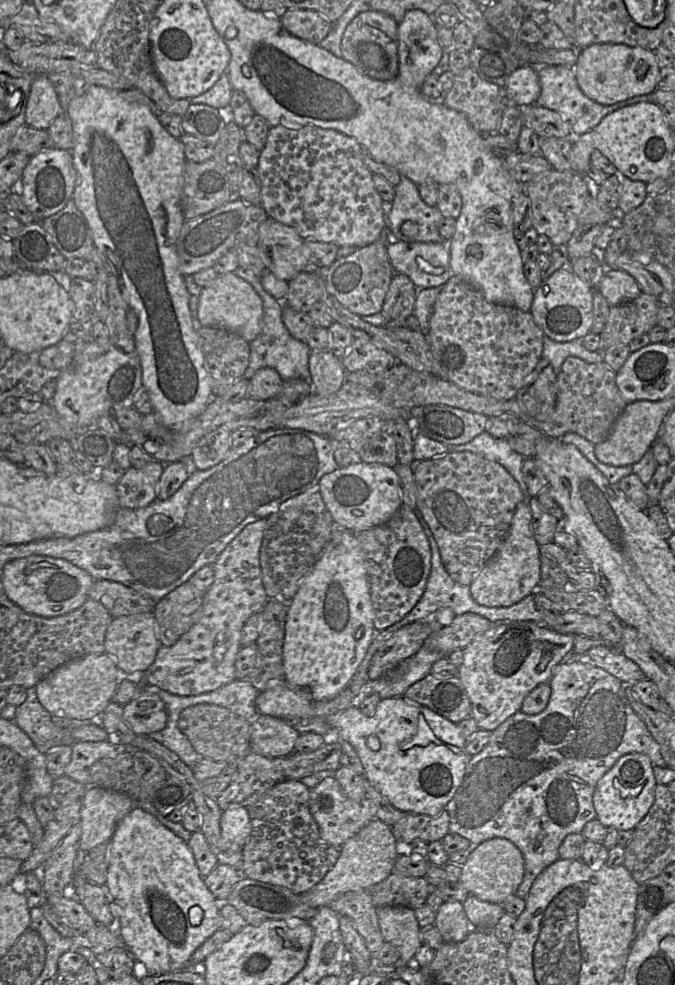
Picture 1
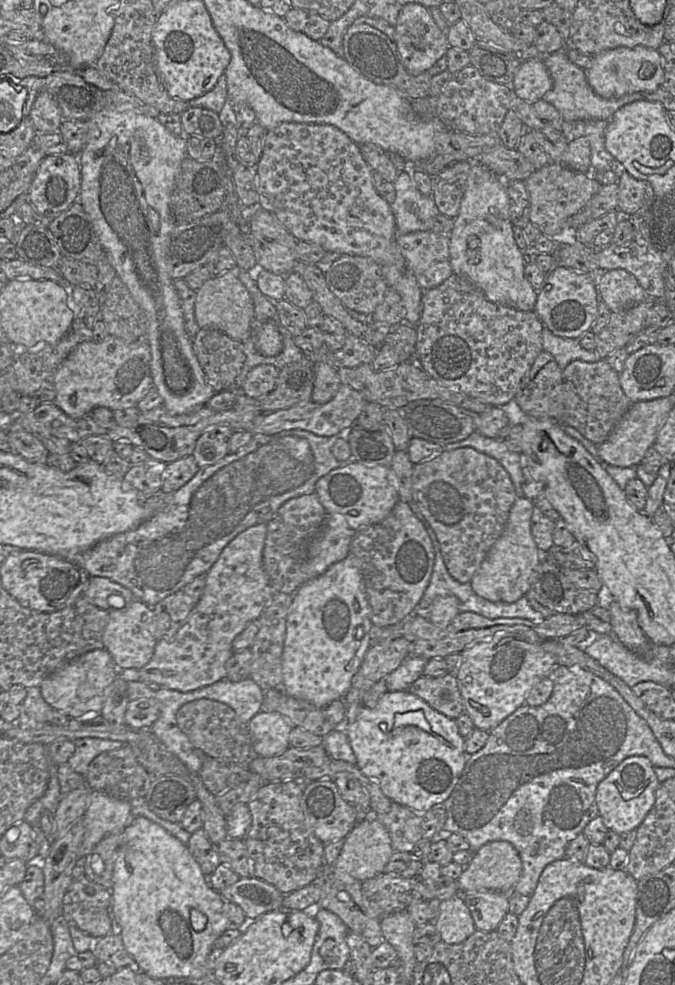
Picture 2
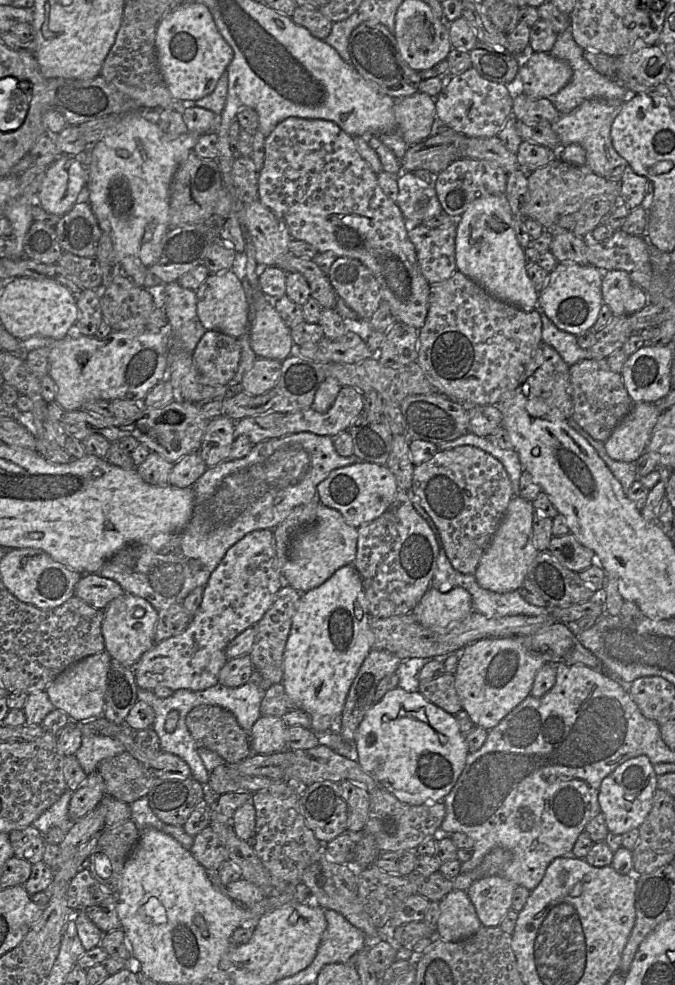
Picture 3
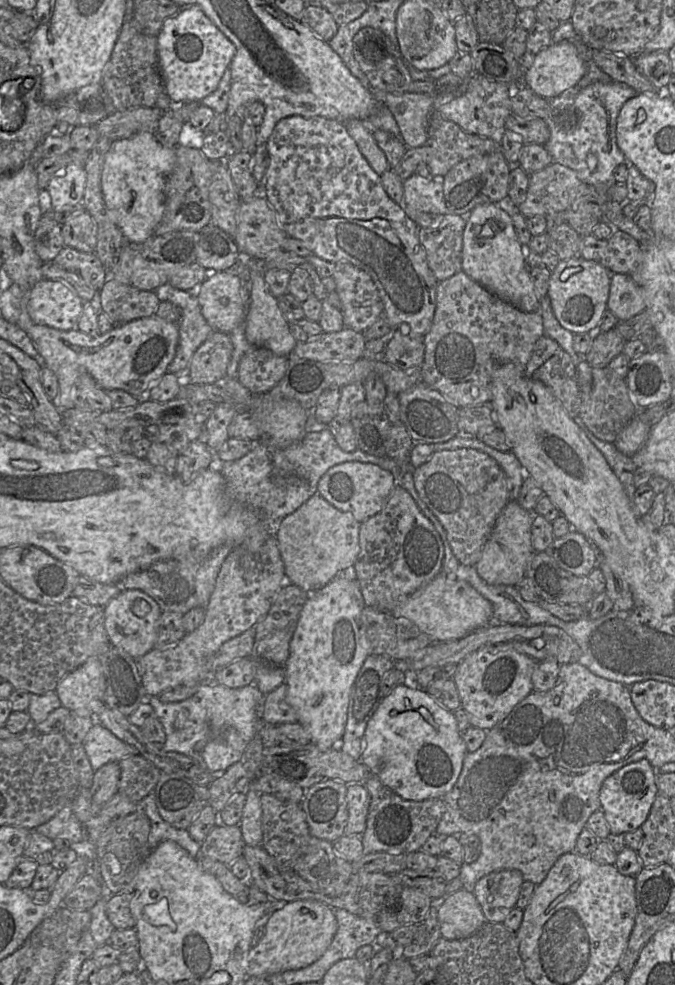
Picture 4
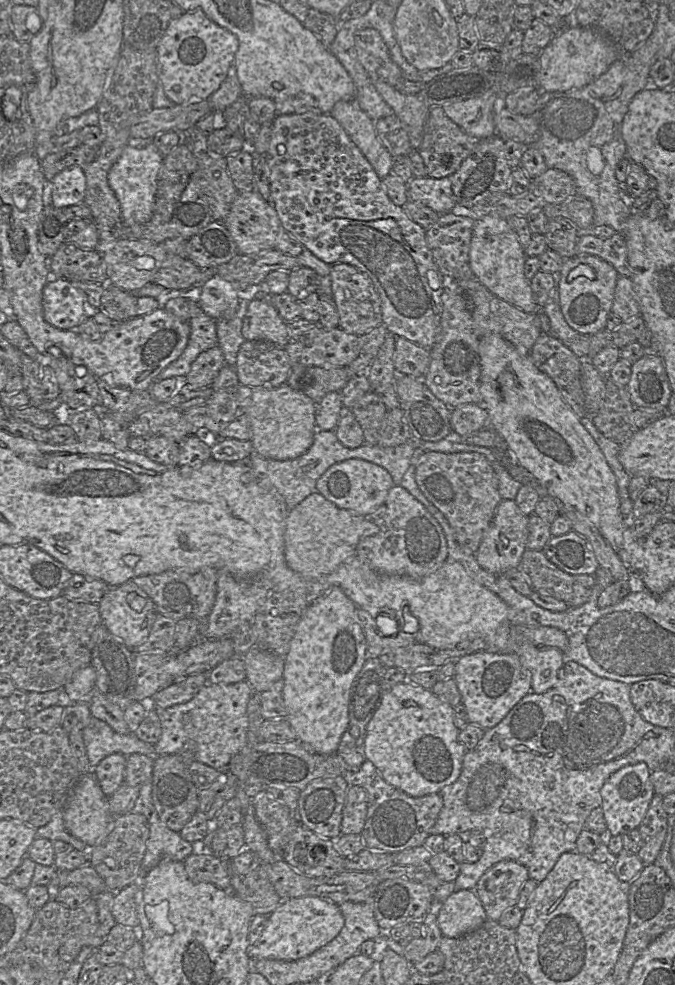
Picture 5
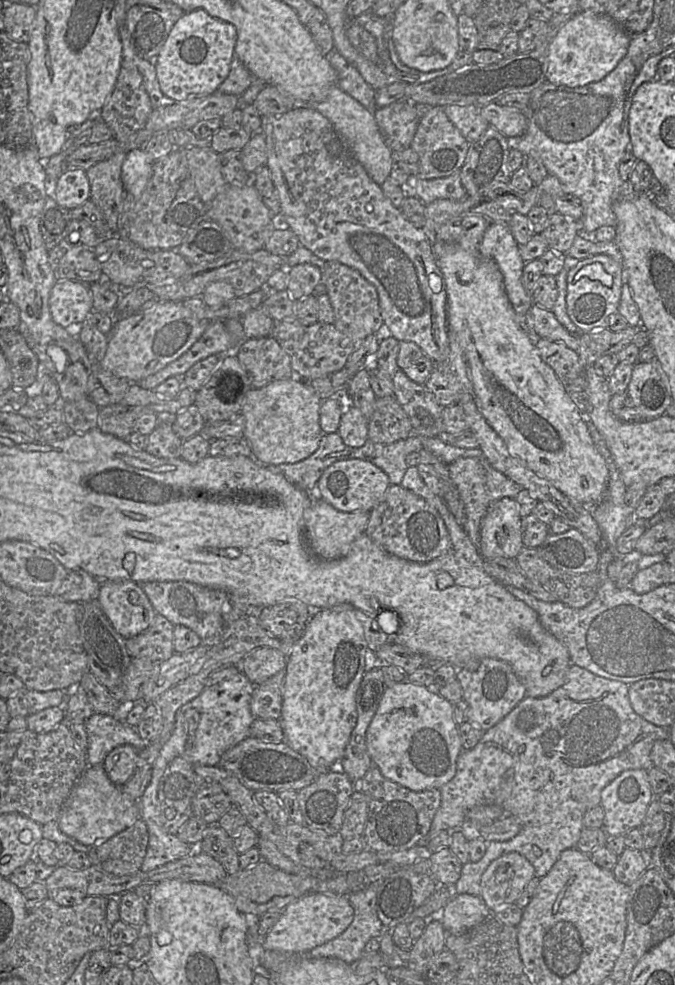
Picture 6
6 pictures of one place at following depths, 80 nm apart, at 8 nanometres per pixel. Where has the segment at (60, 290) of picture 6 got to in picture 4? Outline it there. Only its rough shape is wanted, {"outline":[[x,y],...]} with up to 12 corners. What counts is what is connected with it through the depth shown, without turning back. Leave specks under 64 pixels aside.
{"outline":[[41,279],[27,310],[35,324],[68,331],[83,303],[64,283]]}

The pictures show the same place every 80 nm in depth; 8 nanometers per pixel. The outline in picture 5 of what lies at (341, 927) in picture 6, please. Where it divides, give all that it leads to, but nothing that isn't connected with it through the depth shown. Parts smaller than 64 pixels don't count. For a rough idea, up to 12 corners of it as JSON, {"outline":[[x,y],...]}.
{"outline":[[306,896],[268,916],[251,961],[305,958],[345,924],[339,905]]}

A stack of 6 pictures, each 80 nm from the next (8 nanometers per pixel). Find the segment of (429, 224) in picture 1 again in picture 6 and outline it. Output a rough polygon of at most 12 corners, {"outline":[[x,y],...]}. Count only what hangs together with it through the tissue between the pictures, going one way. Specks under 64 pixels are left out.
{"outline":[[460,171],[443,178],[410,176],[407,188],[425,205],[467,197]]}

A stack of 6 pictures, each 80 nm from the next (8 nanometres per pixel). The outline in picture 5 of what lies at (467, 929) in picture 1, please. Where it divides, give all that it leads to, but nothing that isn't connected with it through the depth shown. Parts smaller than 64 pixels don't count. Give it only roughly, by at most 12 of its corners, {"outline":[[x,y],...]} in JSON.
{"outline":[[474,890],[435,910],[442,935],[464,936],[488,919]]}

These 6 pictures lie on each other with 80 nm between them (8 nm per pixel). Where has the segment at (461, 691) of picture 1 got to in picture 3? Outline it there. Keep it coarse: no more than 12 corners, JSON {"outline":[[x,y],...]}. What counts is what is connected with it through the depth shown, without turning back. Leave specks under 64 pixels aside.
{"outline":[[453,674],[420,681],[418,692],[449,714],[462,710]]}

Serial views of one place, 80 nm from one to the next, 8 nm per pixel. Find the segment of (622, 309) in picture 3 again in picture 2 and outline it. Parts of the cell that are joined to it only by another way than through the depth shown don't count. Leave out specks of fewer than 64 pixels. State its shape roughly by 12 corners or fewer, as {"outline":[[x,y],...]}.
{"outline":[[625,269],[604,270],[600,299],[612,312],[650,298]]}

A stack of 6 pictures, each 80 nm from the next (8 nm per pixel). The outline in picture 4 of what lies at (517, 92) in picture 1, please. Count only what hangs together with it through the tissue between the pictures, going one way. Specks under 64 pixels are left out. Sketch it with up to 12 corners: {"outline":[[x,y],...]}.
{"outline":[[572,42],[532,57],[524,84],[549,100],[574,88],[586,63]]}

